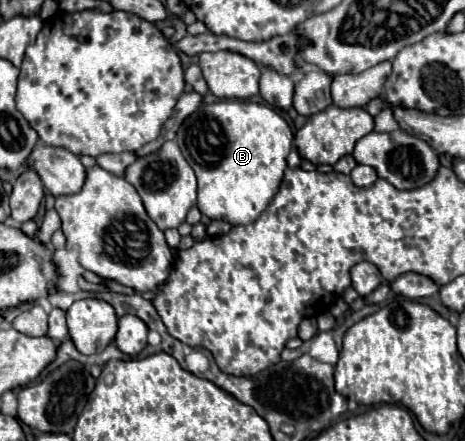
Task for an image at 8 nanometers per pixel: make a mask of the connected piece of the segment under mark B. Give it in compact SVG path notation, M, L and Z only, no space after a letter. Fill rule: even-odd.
M215 101L211 105L205 105L205 107L199 107L193 115L189 115L183 125L179 127L177 131L177 143L179 143L179 149L185 157L185 161L193 167L195 175L197 175L197 181L199 181L199 187L197 187L197 207L203 215L207 215L209 219L221 219L221 221L227 221L231 225L245 225L245 223L253 223L261 211L271 203L271 199L275 197L275 193L279 191L279 185L281 185L281 179L283 179L283 169L287 169L287 163L283 163L291 151L291 145L293 145L293 131L289 127L289 123L269 105L263 105L263 103L251 103L251 101Z

